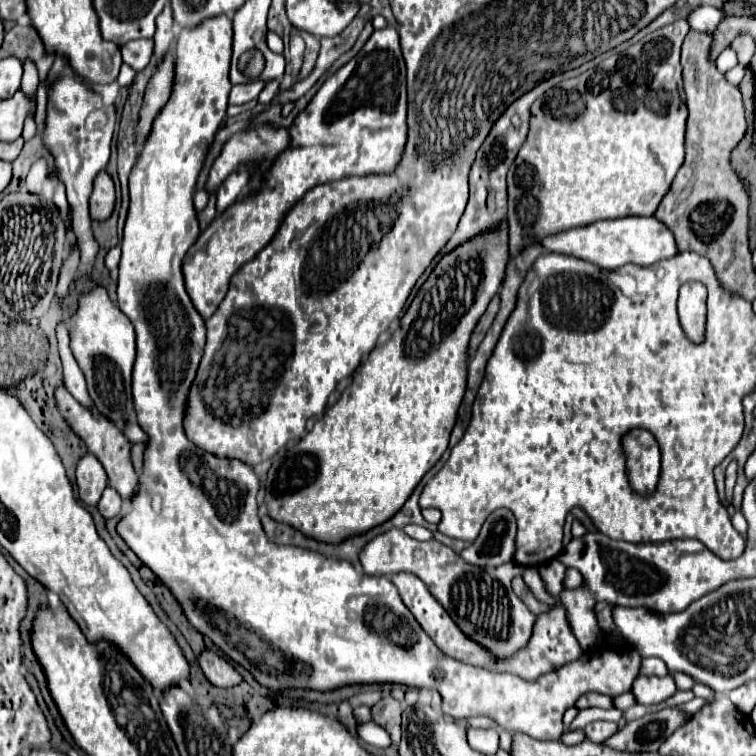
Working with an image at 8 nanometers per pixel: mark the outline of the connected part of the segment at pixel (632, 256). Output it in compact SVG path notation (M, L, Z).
M624 217L624 219L606 219L606 221L596 221L592 225L584 227L574 227L568 231L560 231L554 235L548 235L540 241L544 249L552 253L562 253L562 255L572 255L590 263L596 263L604 269L618 269L622 265L634 263L634 265L652 265L662 259L674 257L676 243L672 233L664 223L660 223L654 217Z

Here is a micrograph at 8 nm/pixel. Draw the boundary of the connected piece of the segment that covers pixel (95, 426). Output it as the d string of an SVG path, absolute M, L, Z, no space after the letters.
M58 385L54 391L54 399L56 399L56 407L60 411L60 415L66 419L66 423L70 425L70 429L86 443L88 451L92 455L98 457L98 461L102 463L102 467L108 473L108 483L112 483L112 487L122 495L124 501L128 501L136 489L136 473L132 469L130 463L130 441L122 435L122 431L106 417L94 413L92 407L84 407L82 403L78 403L64 385Z

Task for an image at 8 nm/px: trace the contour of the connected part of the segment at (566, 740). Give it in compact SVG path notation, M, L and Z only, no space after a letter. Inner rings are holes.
M574 729L574 731L564 731L564 735L560 737L560 741L564 745L576 745L576 743L582 743L586 739L584 731L582 729Z

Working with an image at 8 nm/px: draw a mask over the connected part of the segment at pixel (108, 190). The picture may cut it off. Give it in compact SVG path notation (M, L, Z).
M102 169L94 179L94 191L90 195L90 217L96 221L104 221L110 217L114 209L114 181L106 169Z

